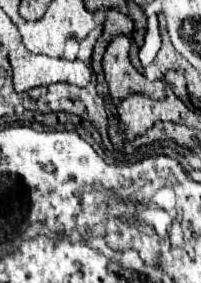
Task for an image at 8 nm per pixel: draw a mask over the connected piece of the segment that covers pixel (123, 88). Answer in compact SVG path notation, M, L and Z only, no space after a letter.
M119 35L109 43L103 55L103 71L109 83L109 93L117 101L133 93L141 93L151 99L165 97L165 85L161 81L147 81L147 77L131 65L129 39L125 35Z

